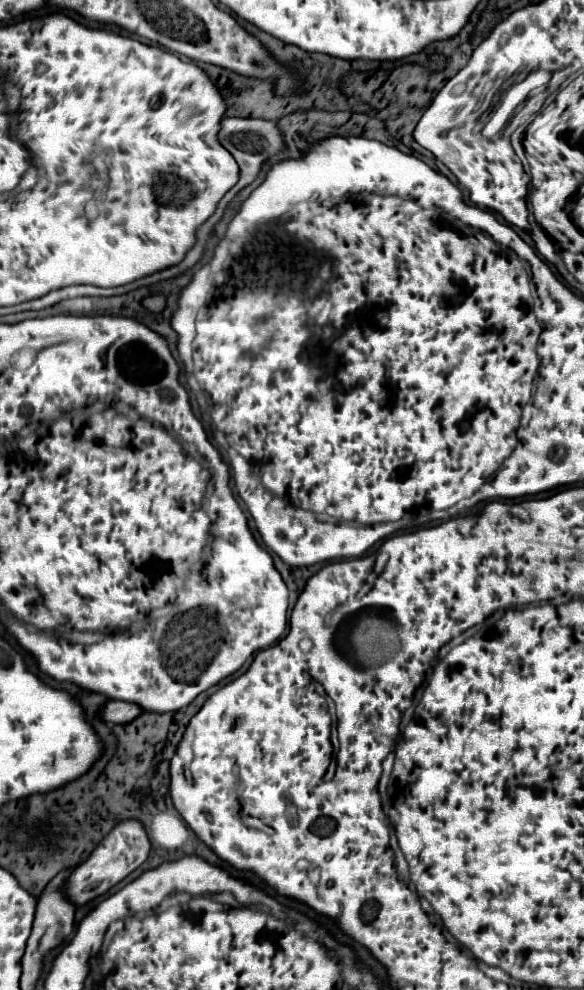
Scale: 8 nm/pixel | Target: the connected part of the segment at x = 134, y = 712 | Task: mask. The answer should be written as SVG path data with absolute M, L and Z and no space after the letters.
M109 700L101 706L101 720L103 722L113 722L113 724L125 724L125 722L133 720L133 716L139 716L141 712L143 710L137 708L137 704Z

